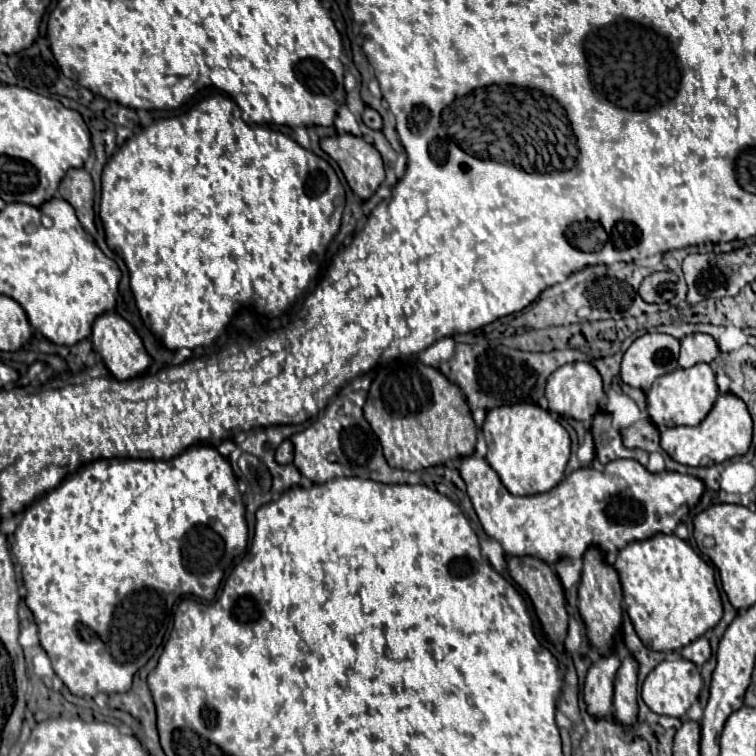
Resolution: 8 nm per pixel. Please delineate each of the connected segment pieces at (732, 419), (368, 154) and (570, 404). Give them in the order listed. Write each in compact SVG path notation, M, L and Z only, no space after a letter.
M720 394L710 414L698 426L676 426L662 432L660 446L666 454L684 466L714 466L734 456L744 456L752 442L752 418L746 404L734 394Z
M344 134L324 138L322 150L340 166L346 182L360 200L368 200L384 180L384 164L380 154L364 138Z
M572 362L558 368L546 384L546 400L550 412L558 412L562 416L570 416L574 420L592 420L592 416L600 410L600 400L604 398L602 376L590 362Z

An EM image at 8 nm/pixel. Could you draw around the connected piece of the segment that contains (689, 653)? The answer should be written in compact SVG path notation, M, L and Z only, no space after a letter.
M702 636L702 638L698 638L698 640L694 640L692 644L688 644L686 648L682 648L682 652L680 652L686 660L690 660L690 662L694 662L698 668L710 658L710 644L708 644L708 640Z

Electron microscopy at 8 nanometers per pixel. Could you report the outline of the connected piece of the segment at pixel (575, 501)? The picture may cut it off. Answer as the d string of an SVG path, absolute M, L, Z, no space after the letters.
M464 456L460 458L460 476L466 482L468 496L474 504L474 510L484 526L484 532L498 540L508 556L536 556L548 564L554 564L556 560L568 556L568 558L582 558L588 546L598 546L604 554L624 548L630 542L652 538L660 532L674 534L676 526L682 522L682 518L702 500L706 486L700 478L690 474L678 474L678 472L648 472L640 462L636 460L614 460L608 462L606 468L594 470L594 468L580 468L566 476L556 488L534 494L534 496L514 496L510 494L504 484L500 482L498 474L492 470L492 466L484 458L476 456Z

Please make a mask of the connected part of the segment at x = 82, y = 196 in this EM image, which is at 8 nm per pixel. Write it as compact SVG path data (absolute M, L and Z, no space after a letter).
M72 168L68 170L66 178L62 180L58 188L58 196L66 200L74 210L84 226L84 230L92 236L96 236L96 224L94 224L94 186L92 178L84 168Z

